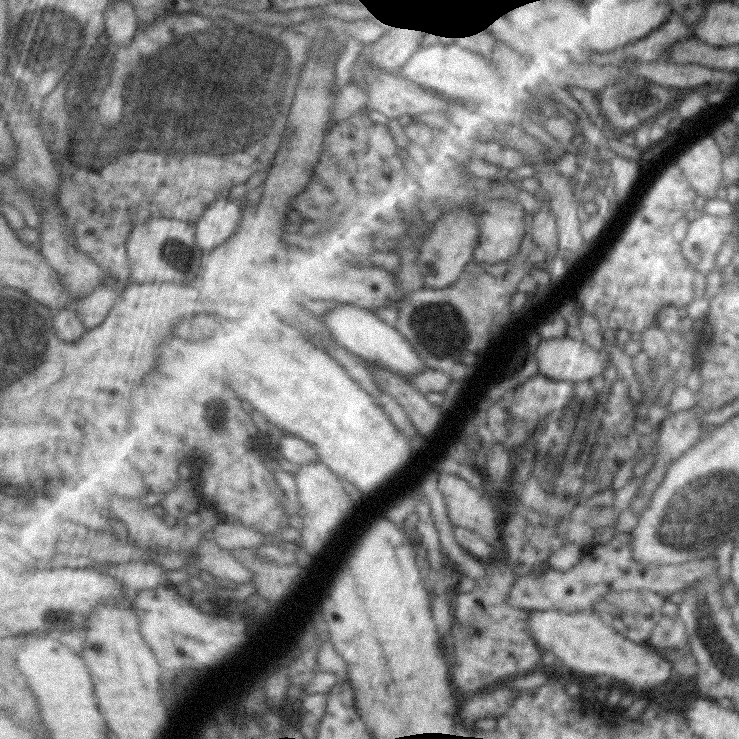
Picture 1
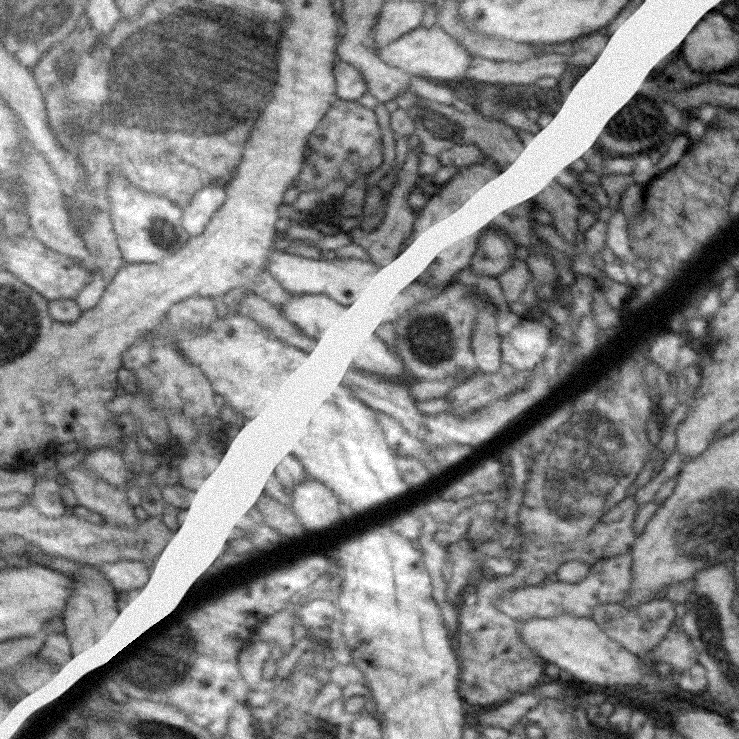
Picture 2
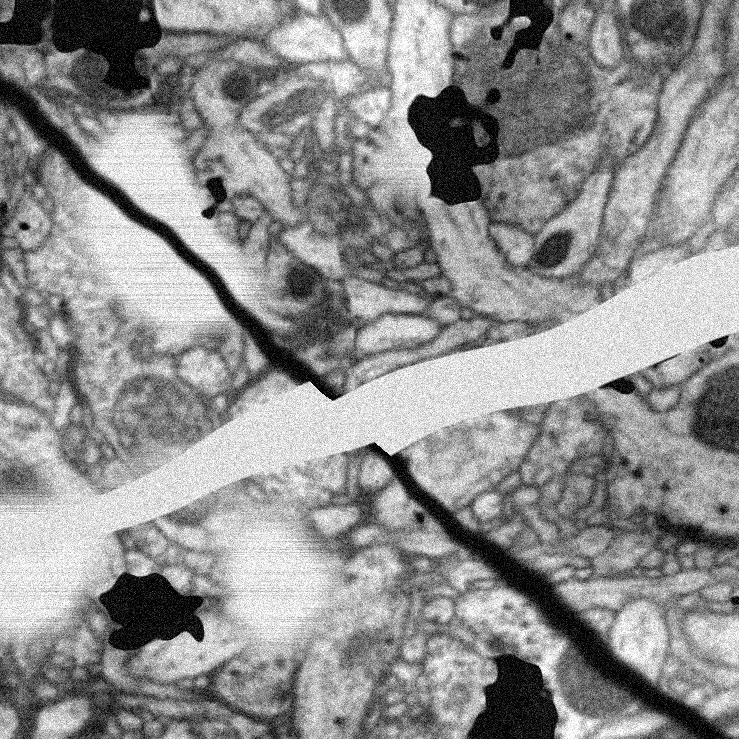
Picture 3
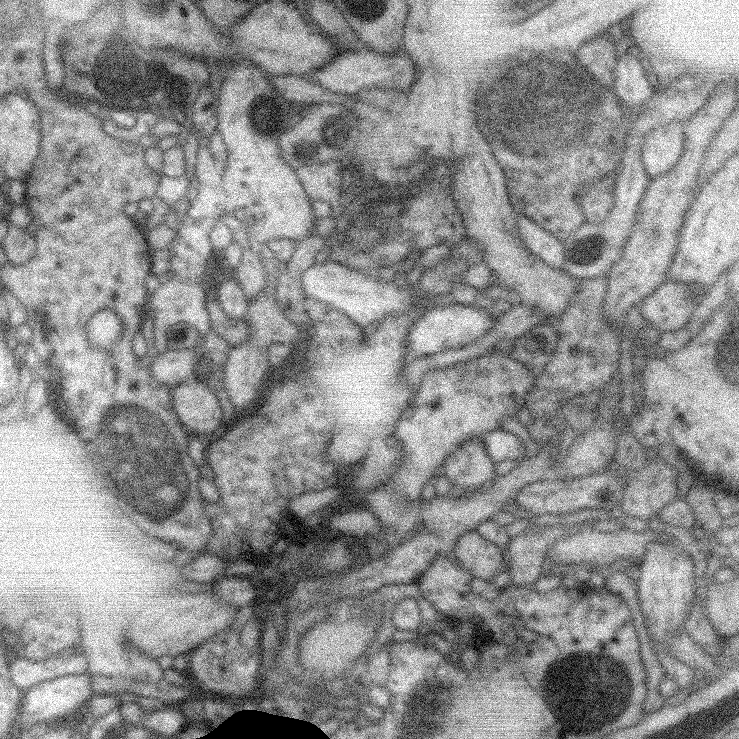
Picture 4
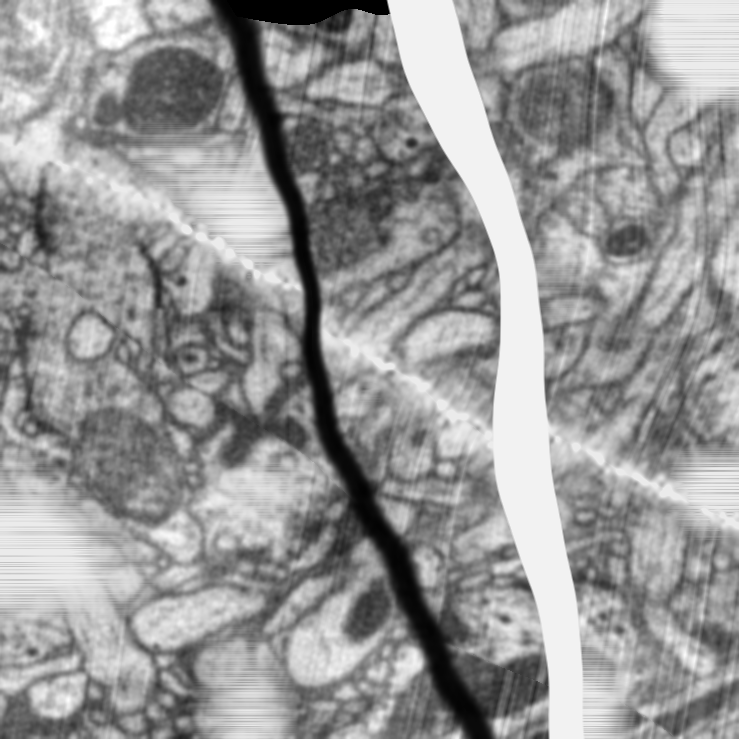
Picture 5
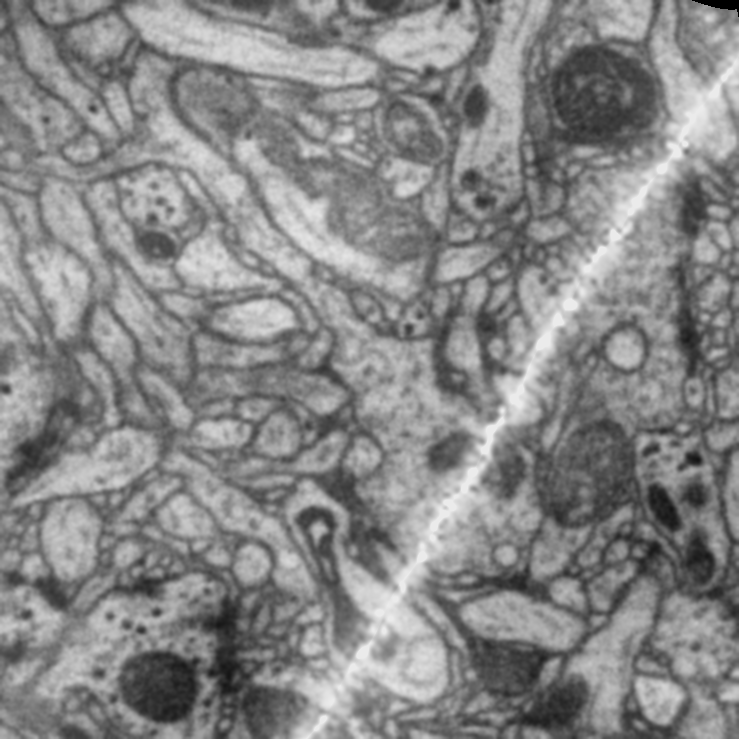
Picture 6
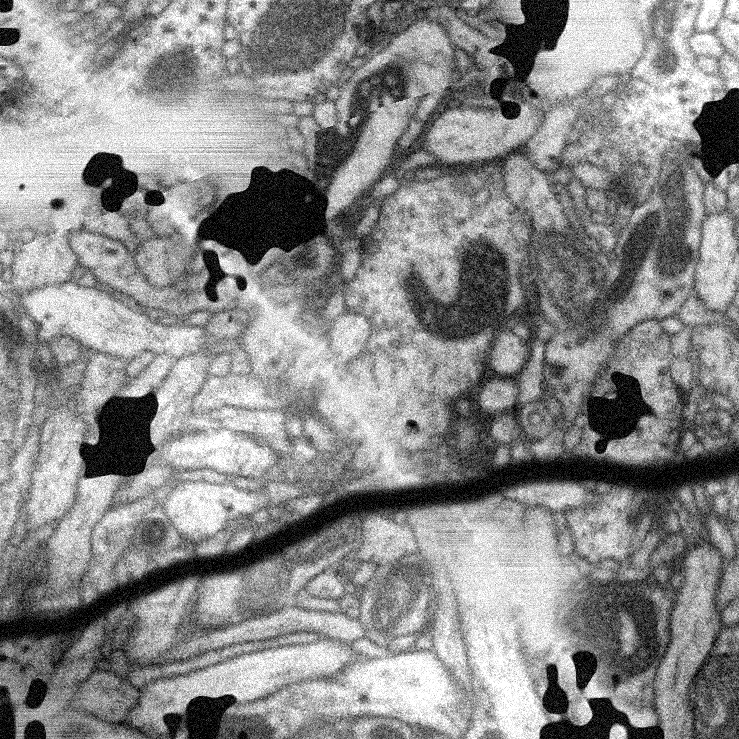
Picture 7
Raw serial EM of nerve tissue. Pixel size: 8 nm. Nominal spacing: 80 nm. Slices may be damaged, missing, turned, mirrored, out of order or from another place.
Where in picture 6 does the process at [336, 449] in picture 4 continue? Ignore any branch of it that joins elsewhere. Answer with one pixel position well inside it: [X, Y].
[365, 457]

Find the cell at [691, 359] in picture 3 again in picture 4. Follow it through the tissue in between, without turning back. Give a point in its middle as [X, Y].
[668, 307]

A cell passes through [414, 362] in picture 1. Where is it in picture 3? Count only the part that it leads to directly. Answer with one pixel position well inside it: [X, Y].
[395, 331]

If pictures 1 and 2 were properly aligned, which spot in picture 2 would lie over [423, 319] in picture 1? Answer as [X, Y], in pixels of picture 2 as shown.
[413, 329]

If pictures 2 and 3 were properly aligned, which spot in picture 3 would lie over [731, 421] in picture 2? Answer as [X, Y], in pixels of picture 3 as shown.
[11, 393]

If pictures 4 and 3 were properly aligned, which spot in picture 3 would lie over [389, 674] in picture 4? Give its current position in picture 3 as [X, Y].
[424, 667]

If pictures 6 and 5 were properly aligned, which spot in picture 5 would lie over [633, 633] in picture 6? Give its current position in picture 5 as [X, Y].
[90, 626]

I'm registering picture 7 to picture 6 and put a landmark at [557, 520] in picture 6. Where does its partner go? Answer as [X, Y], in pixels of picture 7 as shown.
[534, 230]

